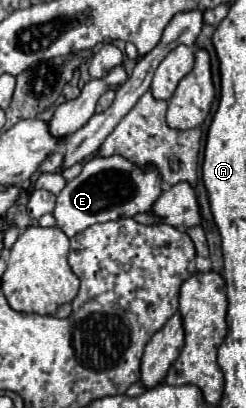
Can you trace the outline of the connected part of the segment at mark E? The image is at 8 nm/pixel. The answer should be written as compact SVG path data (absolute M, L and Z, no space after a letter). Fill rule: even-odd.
M97 155L97 157L91 157L83 165L81 175L69 181L63 187L63 191L57 195L57 205L53 215L57 219L57 227L67 237L73 237L75 233L95 223L135 217L137 213L147 213L161 193L163 193L161 175L155 165L139 167L121 155L111 155L111 157Z

